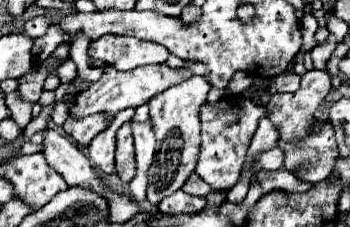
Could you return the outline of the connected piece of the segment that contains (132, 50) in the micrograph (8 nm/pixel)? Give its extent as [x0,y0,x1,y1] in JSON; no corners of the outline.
[89,35,169,71]

